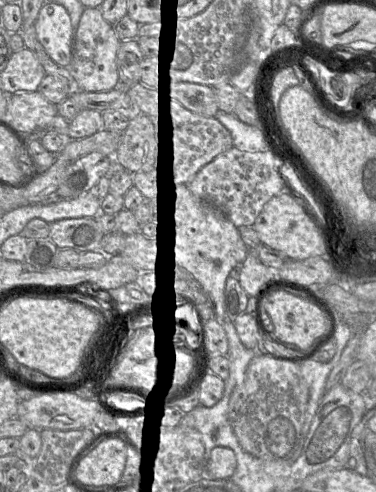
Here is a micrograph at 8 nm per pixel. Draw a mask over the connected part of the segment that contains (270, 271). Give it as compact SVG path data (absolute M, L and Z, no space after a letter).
M253 226L242 228L240 233L249 252L238 268L238 281L251 297L268 280L278 278L278 268L290 259L261 244Z

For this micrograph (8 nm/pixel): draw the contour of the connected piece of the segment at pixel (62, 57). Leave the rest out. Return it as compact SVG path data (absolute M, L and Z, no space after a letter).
M45 2L34 22L36 36L49 57L61 67L68 67L73 53L73 27L66 9Z

